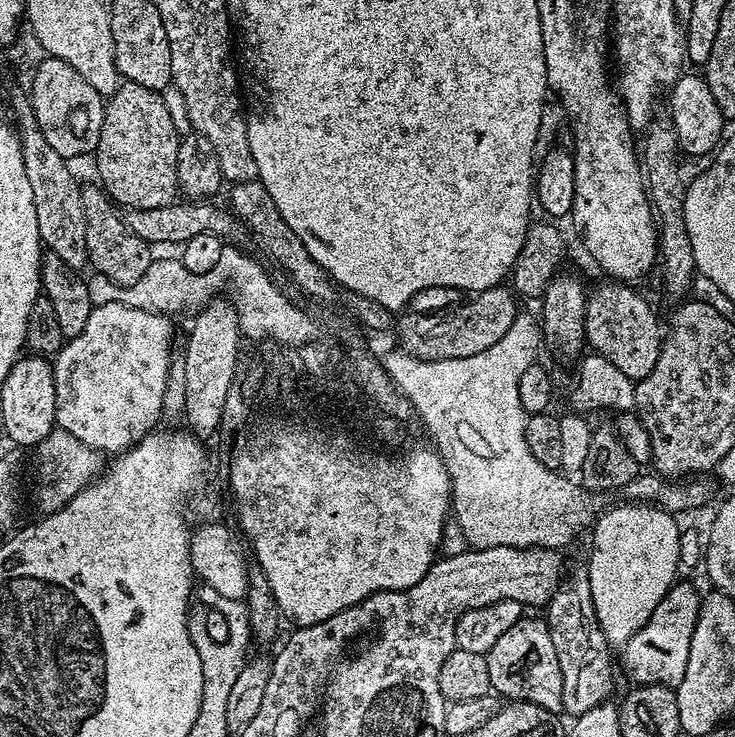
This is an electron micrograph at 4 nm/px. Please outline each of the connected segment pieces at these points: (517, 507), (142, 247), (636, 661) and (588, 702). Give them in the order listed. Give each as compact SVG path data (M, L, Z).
M524 310L517 311L514 318L514 326L510 326L510 330L506 334L502 334L502 338L498 338L498 342L494 342L494 346L490 346L490 350L482 350L482 354L473 354L471 358L446 358L445 360L419 360L416 356L409 356L403 350L395 350L396 352L388 352L382 356L384 369L390 374L390 378L395 382L396 387L400 389L400 393L410 401L413 411L424 419L424 424L428 427L428 432L432 435L431 443L434 445L440 457L444 459L444 465L448 471L448 477L452 483L452 503L450 505L451 515L456 516L456 524L460 527L460 532L469 540L473 549L493 548L494 546L514 546L515 548L554 548L559 549L560 543L563 542L564 536L572 536L575 532L580 532L584 527L587 529L593 523L594 512L588 509L588 496L583 492L585 489L579 483L575 484L575 479L569 478L567 475L561 474L555 468L547 468L542 466L542 462L538 462L538 458L534 458L534 454L530 454L530 446L526 446L526 422L528 421L528 413L522 410L522 402L518 402L518 382L522 378L522 374L531 364L537 363L538 356L536 351L542 348L542 333L535 315L532 316Z
M85 183L80 193L82 194L82 210L86 214L88 264L97 273L105 275L106 278L112 279L115 284L122 287L129 287L138 282L154 259L153 249L148 242L131 232L125 224L125 217L120 212L116 213L118 208L112 197L99 183Z
M677 582L658 602L654 614L622 646L624 672L632 679L633 685L661 684L676 688L686 678L686 662L690 659L690 638L694 638L694 626L700 613L701 593L696 593L692 584Z
M580 570L580 572L572 572L563 577L560 582L560 587L556 589L556 593L553 594L552 599L548 601L546 605L546 619L548 621L548 629L550 630L550 638L554 642L554 650L558 654L558 666L562 670L562 708L566 713L569 712L569 717L575 718L586 714L586 710L590 710L595 704L601 703L605 699L604 696L608 692L608 651L610 651L610 645L608 639L604 637L604 631L600 629L600 623L596 617L596 611L594 610L594 602L592 601L592 595L590 594L590 582L588 581L587 571Z

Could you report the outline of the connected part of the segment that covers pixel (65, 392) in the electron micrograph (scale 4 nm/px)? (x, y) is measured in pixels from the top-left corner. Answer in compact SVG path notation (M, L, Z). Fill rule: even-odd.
M118 301L93 307L90 318L86 322L86 330L82 330L82 334L71 337L54 357L52 373L56 383L56 427L65 428L67 432L74 434L74 438L78 438L78 442L86 442L86 446L98 448L105 454L122 453L128 448L133 448L143 436L149 435L157 427L155 424L159 422L160 411L164 408L164 391L168 388L168 367L172 364L172 320L171 315L134 309Z

